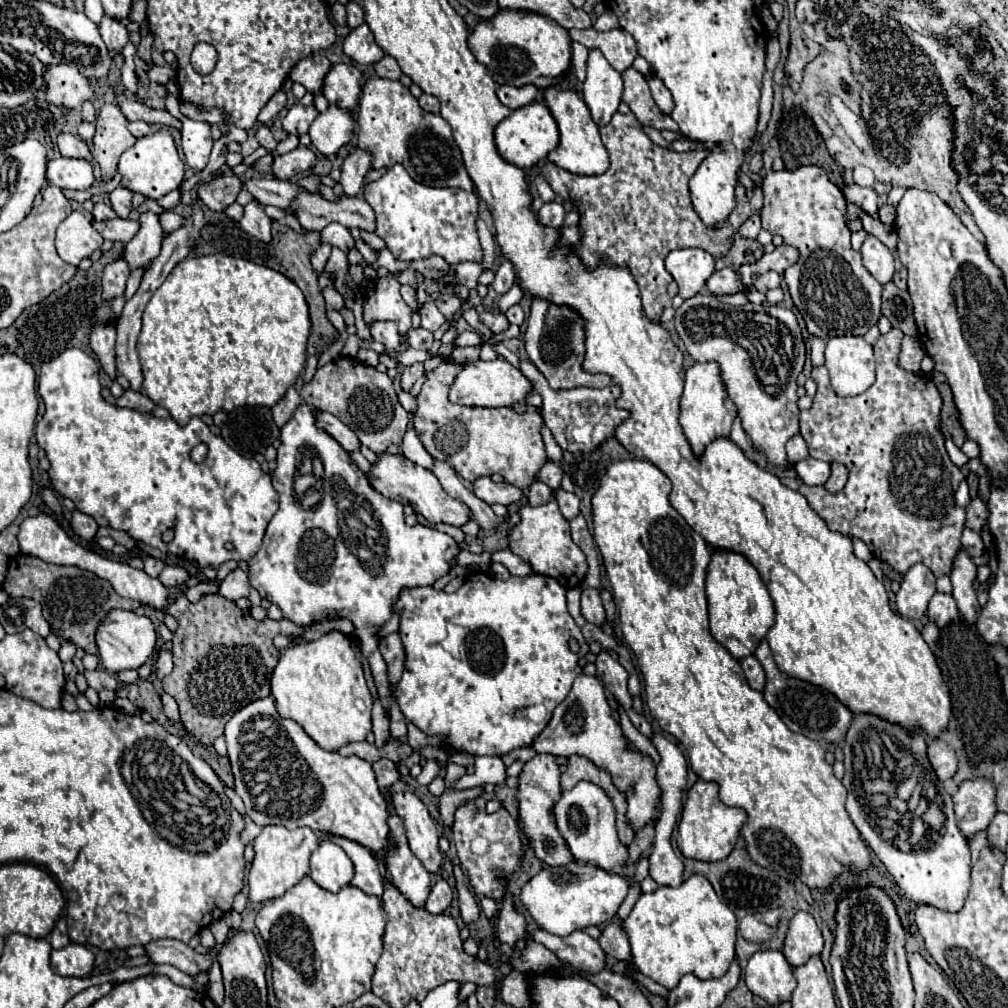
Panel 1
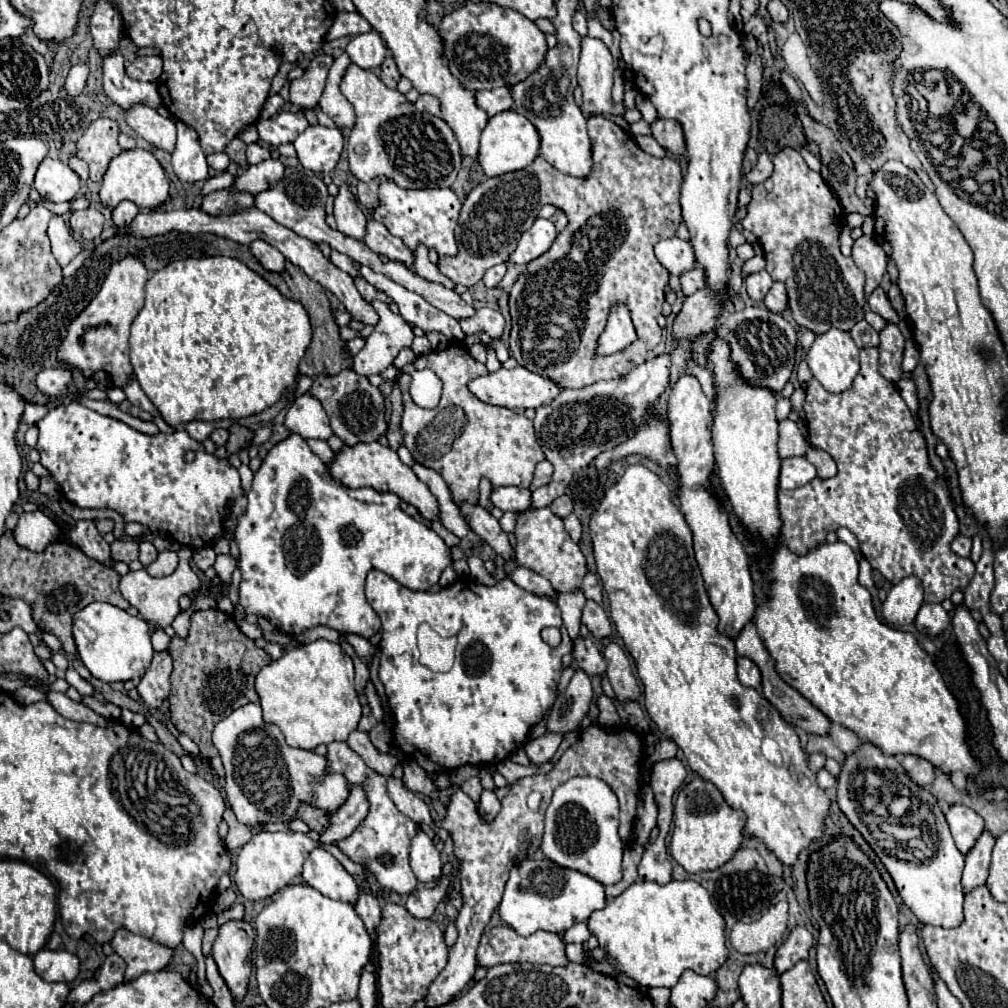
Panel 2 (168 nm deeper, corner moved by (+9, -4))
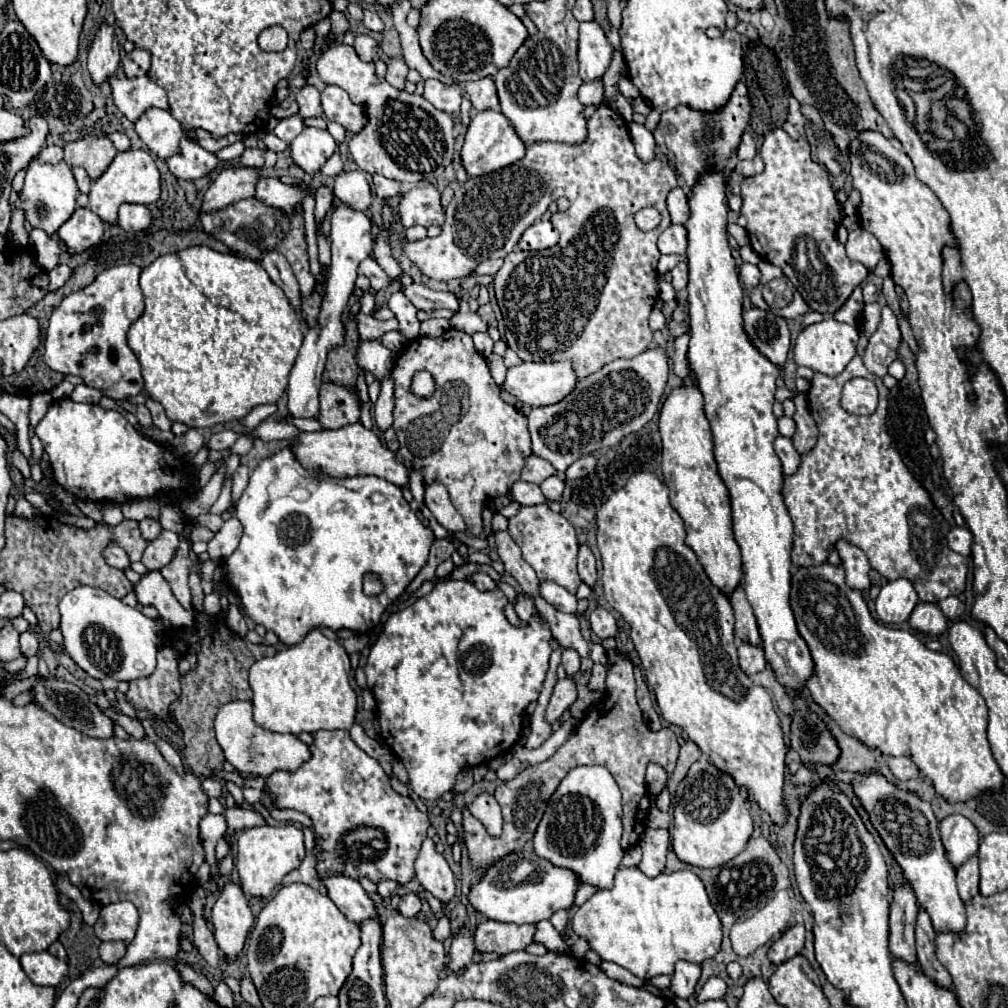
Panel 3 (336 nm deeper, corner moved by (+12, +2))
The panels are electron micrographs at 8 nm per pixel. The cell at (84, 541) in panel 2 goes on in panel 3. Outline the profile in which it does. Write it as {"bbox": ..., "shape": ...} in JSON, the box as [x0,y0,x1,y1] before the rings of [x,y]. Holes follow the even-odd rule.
{"bbox":[102,543,130,569],"shape":[[[110,543],[110,545],[102,551],[102,555],[104,555],[106,563],[112,565],[112,567],[116,567],[116,569],[126,569],[126,567],[130,565],[130,559],[128,559],[126,551],[124,551],[120,545],[116,545],[116,543]]]}

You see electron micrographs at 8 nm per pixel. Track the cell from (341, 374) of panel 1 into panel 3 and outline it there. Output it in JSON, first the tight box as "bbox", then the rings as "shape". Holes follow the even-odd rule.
{"bbox":[320,383,362,429],"shape":[[[322,383],[320,387],[320,417],[324,429],[342,429],[360,421],[362,407],[358,393],[338,383]]]}

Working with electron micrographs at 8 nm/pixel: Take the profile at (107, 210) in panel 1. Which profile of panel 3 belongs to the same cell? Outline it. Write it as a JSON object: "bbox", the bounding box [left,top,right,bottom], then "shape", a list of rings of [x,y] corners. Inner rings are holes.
{"bbox":[58,207,104,253],"shape":[[[78,207],[74,215],[58,229],[58,235],[70,253],[80,253],[96,245],[102,239],[102,233],[104,233],[102,219],[88,207]]]}

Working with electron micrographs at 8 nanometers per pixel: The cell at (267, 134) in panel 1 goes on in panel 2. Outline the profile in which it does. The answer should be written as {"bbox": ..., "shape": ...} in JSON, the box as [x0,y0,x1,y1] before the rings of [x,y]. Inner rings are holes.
{"bbox":[247,143,269,165],"shape":[[[251,143],[251,145],[247,147],[247,163],[249,163],[249,165],[261,163],[261,161],[265,161],[265,159],[269,159],[269,151],[267,151],[267,149],[263,149],[263,147],[257,145],[257,143]]]}

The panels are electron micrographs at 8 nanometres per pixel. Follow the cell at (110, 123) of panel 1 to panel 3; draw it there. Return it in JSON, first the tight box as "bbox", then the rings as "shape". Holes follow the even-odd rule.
{"bbox":[64,129,116,179],"shape":[[[84,129],[82,137],[64,147],[64,161],[74,167],[80,165],[88,171],[88,177],[98,179],[112,163],[116,147],[100,129]]]}

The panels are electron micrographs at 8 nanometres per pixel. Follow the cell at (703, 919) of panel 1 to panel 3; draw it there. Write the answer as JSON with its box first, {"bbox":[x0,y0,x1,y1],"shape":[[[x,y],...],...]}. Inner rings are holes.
{"bbox":[572,869,722,979],"shape":[[[620,869],[610,891],[598,891],[592,895],[574,915],[572,929],[590,941],[604,961],[612,961],[640,979],[652,979],[656,975],[672,975],[676,961],[684,959],[690,963],[702,963],[714,957],[722,943],[722,923],[712,909],[712,903],[706,895],[704,883],[692,871],[674,871],[660,873],[650,879],[640,869]]]}

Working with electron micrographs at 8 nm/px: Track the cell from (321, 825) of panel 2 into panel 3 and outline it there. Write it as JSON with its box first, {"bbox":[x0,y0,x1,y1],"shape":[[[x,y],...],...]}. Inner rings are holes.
{"bbox":[266,731,430,885],"shape":[[[318,731],[312,733],[314,743],[310,745],[312,757],[302,763],[296,773],[276,771],[266,779],[268,791],[276,795],[278,809],[294,809],[306,813],[316,831],[316,853],[318,853],[318,875],[348,875],[348,877],[368,877],[378,883],[380,879],[392,879],[398,885],[406,885],[414,877],[414,859],[420,851],[422,841],[426,839],[426,831],[430,827],[430,819],[426,813],[420,813],[416,803],[410,797],[398,795],[384,769],[368,757],[348,735],[348,731]]]}

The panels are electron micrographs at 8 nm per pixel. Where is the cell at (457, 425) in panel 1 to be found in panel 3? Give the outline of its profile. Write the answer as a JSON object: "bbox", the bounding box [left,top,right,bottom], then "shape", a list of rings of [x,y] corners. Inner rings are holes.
{"bbox":[392,329,532,537],"shape":[[[448,329],[448,331],[452,331],[452,337],[448,337],[448,339],[446,339],[446,337],[434,337],[434,339],[430,339],[430,337],[418,337],[418,339],[410,341],[408,347],[406,347],[406,351],[400,353],[400,357],[398,357],[398,361],[396,361],[394,369],[392,369],[394,383],[396,383],[396,387],[394,387],[394,405],[396,405],[396,407],[394,407],[394,429],[396,429],[398,441],[400,441],[400,449],[398,449],[398,453],[396,453],[396,457],[398,457],[398,461],[404,463],[408,469],[410,469],[410,467],[418,469],[418,471],[422,473],[426,485],[432,483],[432,481],[444,483],[446,489],[448,489],[448,493],[450,493],[450,501],[452,501],[452,505],[456,507],[456,511],[464,517],[464,521],[466,521],[466,525],[468,525],[468,531],[472,531],[472,535],[478,537],[480,531],[482,531],[482,517],[480,517],[480,513],[482,513],[482,503],[488,501],[488,499],[496,499],[496,497],[500,497],[500,495],[506,495],[508,489],[510,489],[510,485],[516,483],[516,481],[520,479],[520,471],[522,471],[526,459],[532,455],[532,449],[530,449],[532,441],[530,441],[526,417],[520,415],[514,407],[510,407],[510,405],[506,405],[506,403],[502,401],[502,397],[500,397],[500,387],[494,383],[494,379],[492,379],[492,375],[490,375],[490,371],[488,371],[486,359],[474,349],[472,337],[466,335],[464,331],[458,331],[458,329]],[[418,369],[428,369],[428,371],[434,375],[434,379],[436,379],[436,391],[434,391],[434,395],[432,395],[430,399],[418,399],[418,397],[414,397],[414,395],[410,393],[410,381],[412,381],[412,375],[414,375]]]}

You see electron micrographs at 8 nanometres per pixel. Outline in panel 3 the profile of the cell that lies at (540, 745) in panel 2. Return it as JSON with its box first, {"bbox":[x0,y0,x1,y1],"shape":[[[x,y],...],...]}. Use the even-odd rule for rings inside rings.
{"bbox":[546,677,576,725],"shape":[[[570,677],[562,679],[556,683],[554,687],[554,693],[550,697],[550,703],[548,703],[548,709],[546,709],[546,723],[554,725],[562,713],[576,701],[576,685]]]}

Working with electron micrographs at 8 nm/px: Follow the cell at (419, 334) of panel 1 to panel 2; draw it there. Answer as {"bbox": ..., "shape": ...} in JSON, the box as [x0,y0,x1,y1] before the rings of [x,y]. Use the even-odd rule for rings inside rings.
{"bbox":[353,301,413,375],"shape":[[[373,301],[373,309],[383,309],[383,315],[379,315],[377,329],[365,339],[365,347],[355,355],[353,369],[359,375],[381,375],[389,365],[393,365],[393,359],[403,347],[411,347],[413,331],[411,327],[395,315],[387,303]]]}

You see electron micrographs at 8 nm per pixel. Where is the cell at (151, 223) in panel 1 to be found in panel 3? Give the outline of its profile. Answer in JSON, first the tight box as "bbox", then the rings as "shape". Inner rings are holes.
{"bbox":[44,265,144,401],"shape":[[[114,265],[102,271],[92,285],[68,295],[52,313],[46,329],[44,361],[62,375],[78,375],[88,387],[102,389],[114,401],[138,395],[144,389],[138,357],[126,343],[126,331],[144,311],[144,295],[138,285],[140,267]]]}

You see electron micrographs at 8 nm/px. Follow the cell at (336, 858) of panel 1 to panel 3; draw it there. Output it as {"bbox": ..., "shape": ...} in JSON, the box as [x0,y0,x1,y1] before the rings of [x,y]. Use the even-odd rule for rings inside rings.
{"bbox":[322,875,374,921],"shape":[[[326,875],[322,877],[322,885],[328,889],[328,897],[334,905],[350,919],[350,921],[364,921],[374,917],[374,903],[362,889],[362,885],[346,875]]]}

